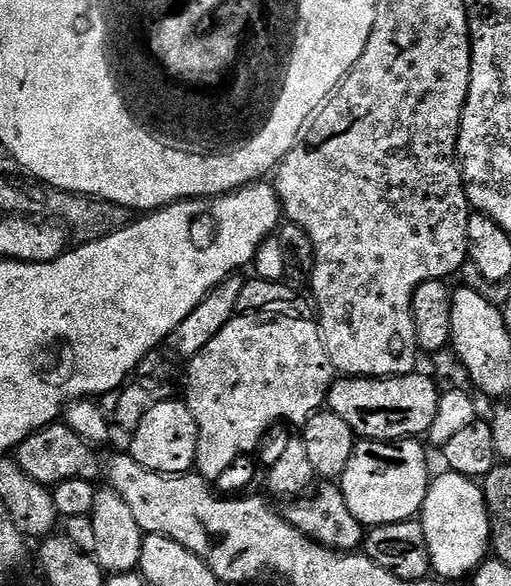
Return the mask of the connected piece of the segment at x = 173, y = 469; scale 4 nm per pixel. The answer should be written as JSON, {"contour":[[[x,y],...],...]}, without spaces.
{"contour":[[[153,401],[148,409],[139,415],[140,423],[132,430],[133,446],[130,457],[143,470],[153,470],[156,474],[189,473],[196,464],[196,449],[200,433],[192,411],[183,401],[156,402]]]}

